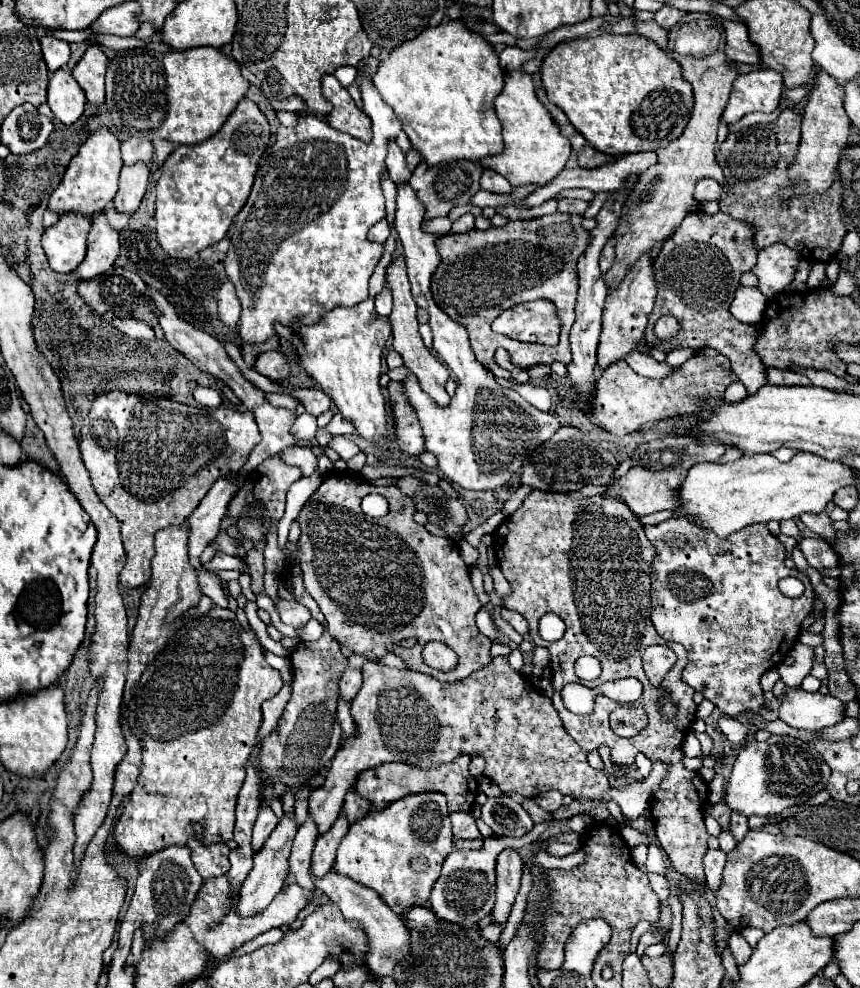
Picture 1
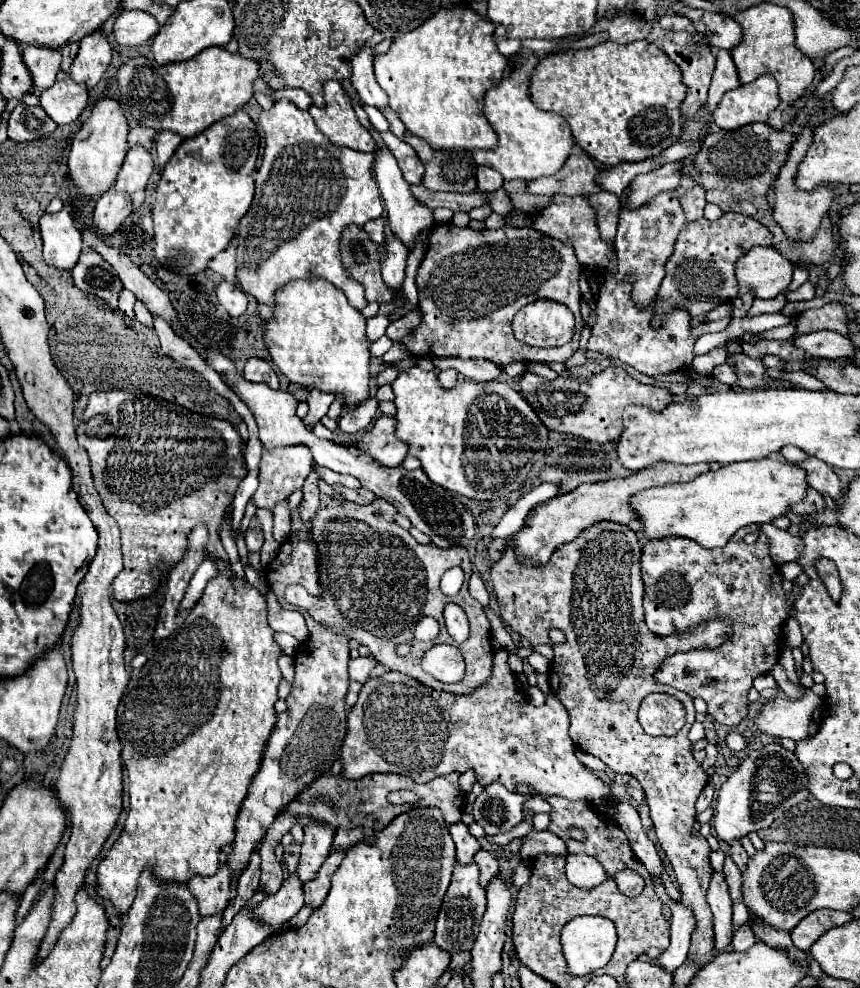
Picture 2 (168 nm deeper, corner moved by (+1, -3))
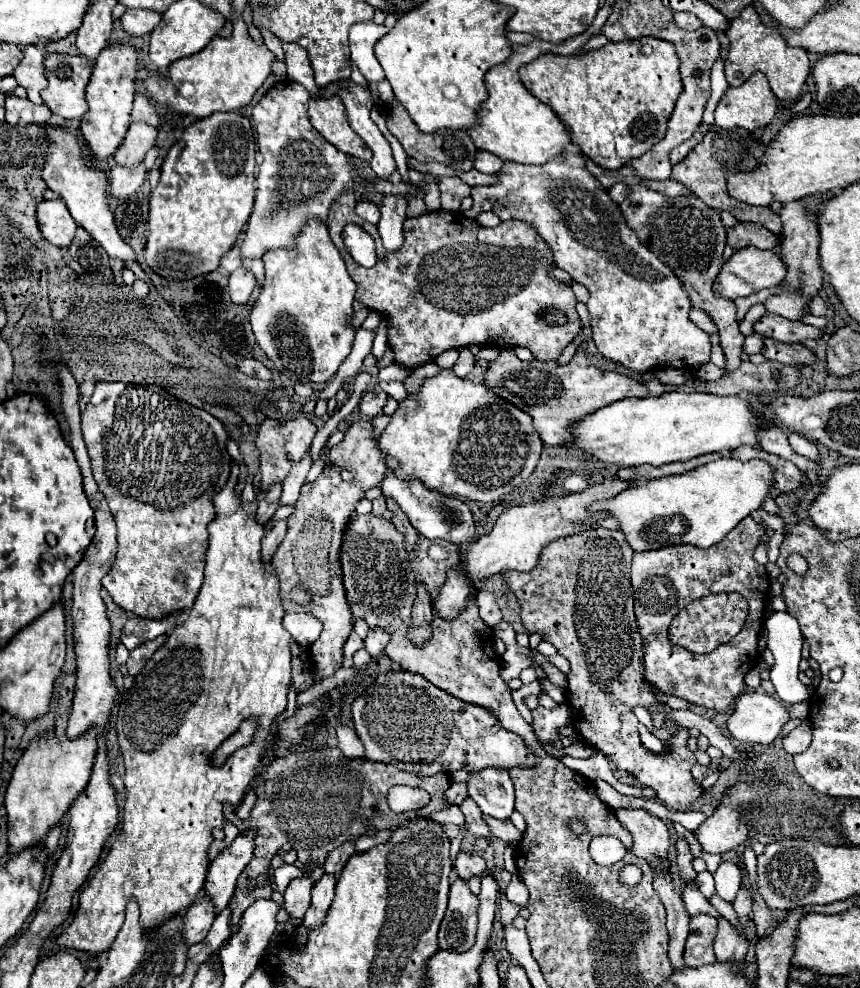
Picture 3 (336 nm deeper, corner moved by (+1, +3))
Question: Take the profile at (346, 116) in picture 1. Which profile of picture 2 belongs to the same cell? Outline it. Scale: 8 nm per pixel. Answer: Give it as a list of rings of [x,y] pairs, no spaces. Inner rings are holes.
[[[330,80],[324,84],[326,106],[310,106],[308,112],[316,122],[316,128],[336,146],[346,146],[358,152],[374,152],[376,142],[370,132],[358,122],[348,94],[340,82]]]

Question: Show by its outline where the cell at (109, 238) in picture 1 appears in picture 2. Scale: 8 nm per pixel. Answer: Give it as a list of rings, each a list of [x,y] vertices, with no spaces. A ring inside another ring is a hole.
[[[108,190],[100,196],[100,200],[94,206],[94,230],[108,238],[116,232],[116,228],[124,222],[124,218],[132,212],[132,198],[128,194],[116,194],[114,190]]]

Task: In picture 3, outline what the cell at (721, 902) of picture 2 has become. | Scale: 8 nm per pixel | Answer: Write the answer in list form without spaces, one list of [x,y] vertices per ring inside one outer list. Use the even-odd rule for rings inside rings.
[[[724,916],[718,918],[718,932],[714,940],[714,952],[718,960],[742,960],[748,952],[750,940],[742,936]]]

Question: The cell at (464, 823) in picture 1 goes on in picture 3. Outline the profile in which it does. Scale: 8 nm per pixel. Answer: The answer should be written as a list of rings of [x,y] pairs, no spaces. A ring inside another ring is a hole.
[[[460,850],[460,854],[456,856],[456,862],[454,862],[454,868],[456,868],[456,872],[458,872],[460,878],[470,880],[472,876],[482,874],[486,870],[486,862],[484,862],[484,858],[476,856],[474,852]]]

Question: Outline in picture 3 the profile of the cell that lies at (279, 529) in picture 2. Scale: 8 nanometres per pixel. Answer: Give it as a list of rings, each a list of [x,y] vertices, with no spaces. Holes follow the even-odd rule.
[[[308,452],[300,462],[296,462],[296,464],[292,466],[290,474],[286,476],[286,480],[284,480],[284,484],[282,484],[282,498],[280,498],[282,506],[292,506],[292,504],[298,500],[300,488],[302,488],[302,484],[304,484],[304,480],[306,480],[306,474],[308,474],[310,466],[312,466],[310,452]]]

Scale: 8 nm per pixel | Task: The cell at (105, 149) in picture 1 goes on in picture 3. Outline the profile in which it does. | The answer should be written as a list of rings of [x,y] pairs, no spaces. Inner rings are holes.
[[[114,44],[110,48],[104,48],[100,52],[88,88],[86,88],[86,102],[88,112],[82,116],[82,136],[86,140],[86,146],[90,150],[92,160],[108,160],[112,154],[120,148],[128,126],[130,126],[130,112],[132,112],[132,100],[134,100],[134,80],[136,80],[136,52],[132,46]]]

